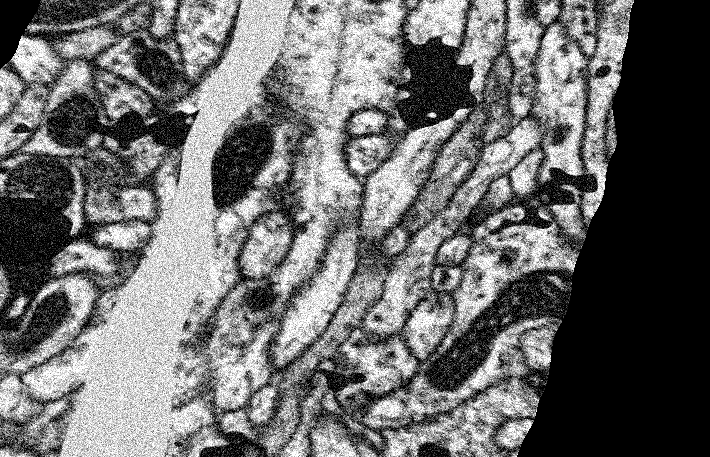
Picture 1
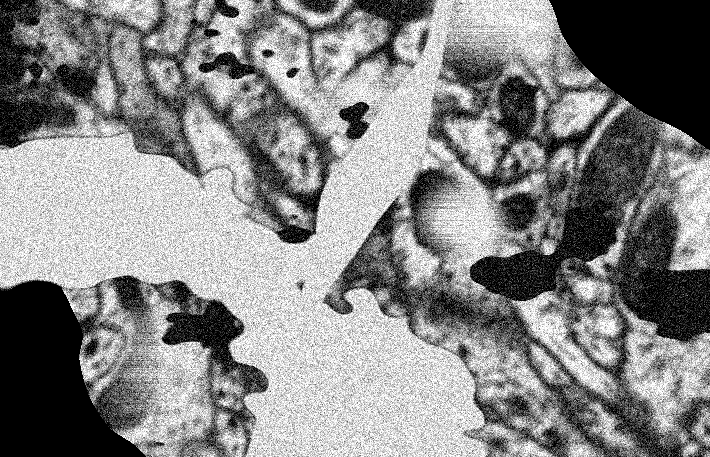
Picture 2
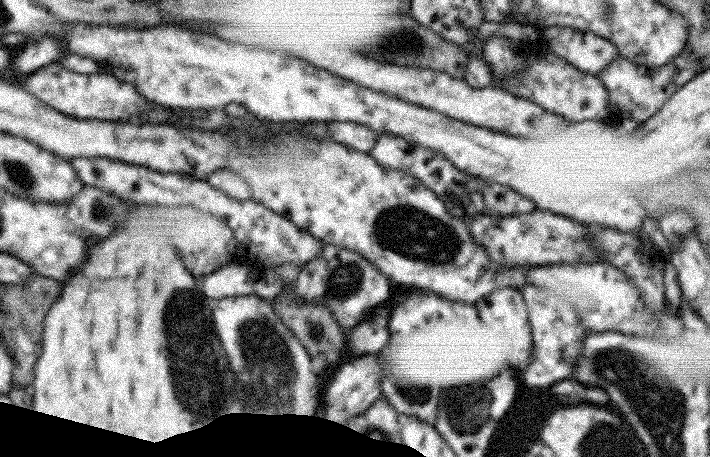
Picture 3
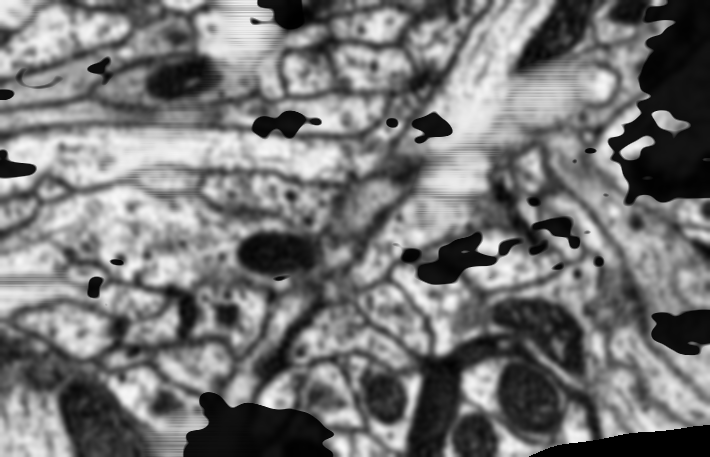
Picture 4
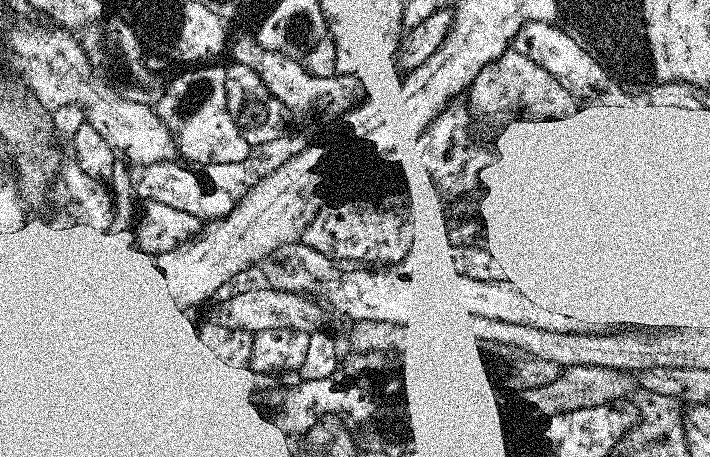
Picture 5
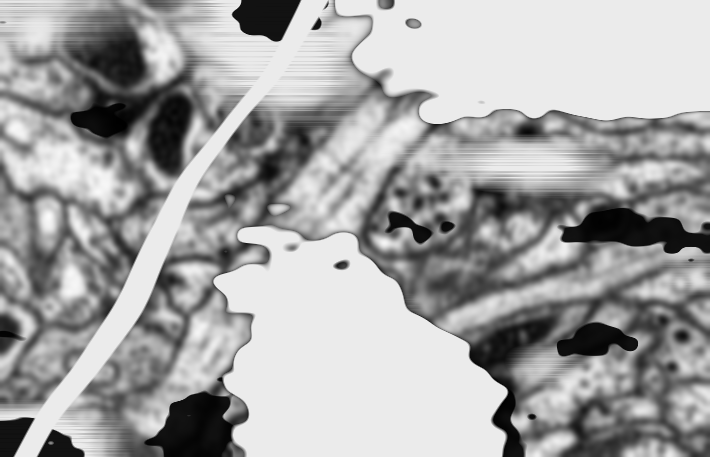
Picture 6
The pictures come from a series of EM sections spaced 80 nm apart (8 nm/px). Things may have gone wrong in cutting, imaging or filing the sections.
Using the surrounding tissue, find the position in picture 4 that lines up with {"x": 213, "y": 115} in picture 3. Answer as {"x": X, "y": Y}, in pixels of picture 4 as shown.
{"x": 37, "y": 203}

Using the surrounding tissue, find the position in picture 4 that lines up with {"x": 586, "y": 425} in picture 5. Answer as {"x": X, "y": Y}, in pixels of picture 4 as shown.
{"x": 53, "y": 44}

